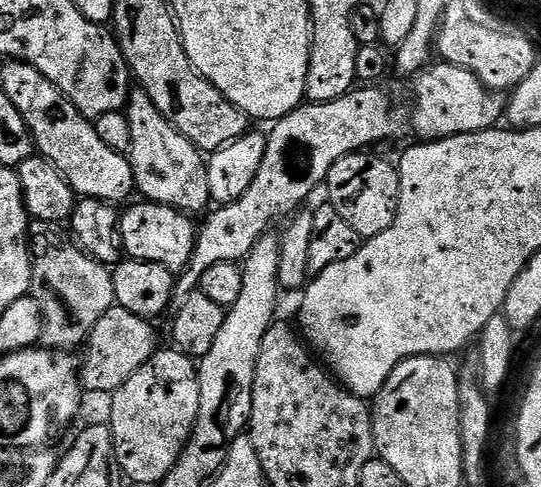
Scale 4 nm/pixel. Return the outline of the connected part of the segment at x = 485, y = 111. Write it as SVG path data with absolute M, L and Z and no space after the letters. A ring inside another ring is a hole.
M443 61L433 62L411 76L412 112L408 123L420 141L449 139L455 135L469 135L479 131L491 131L505 118L506 99L501 92L491 91L474 73L458 65Z

